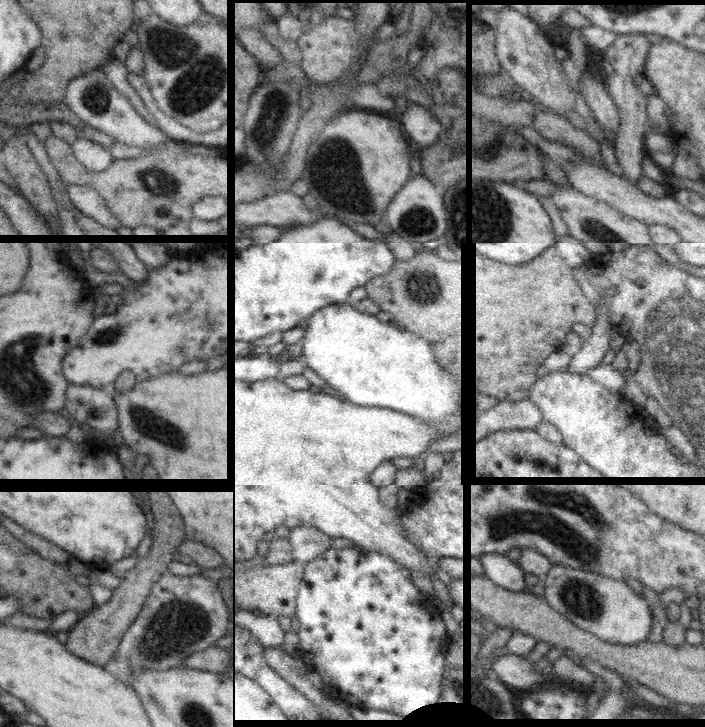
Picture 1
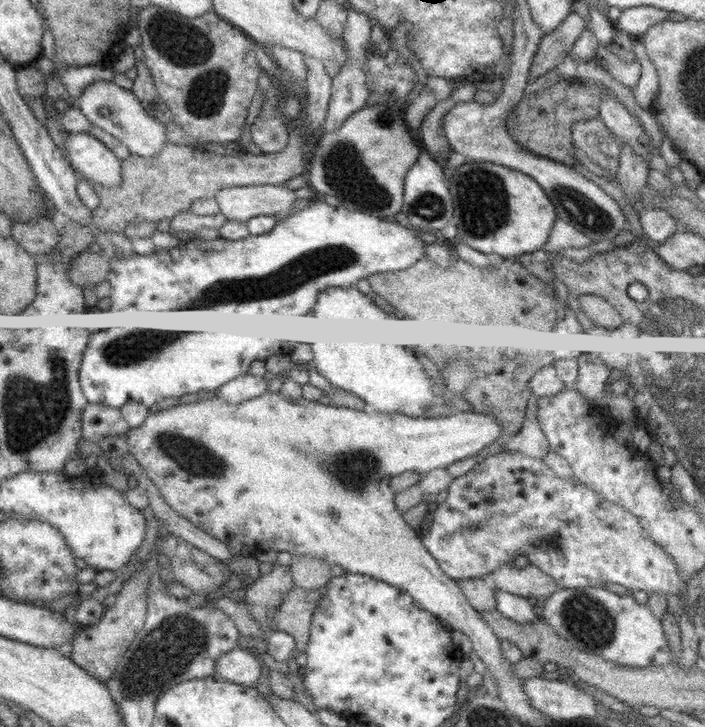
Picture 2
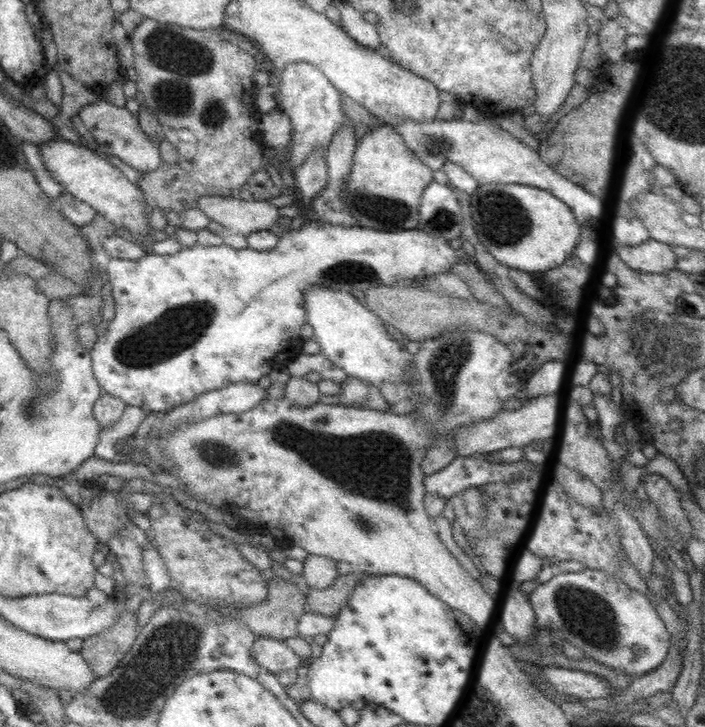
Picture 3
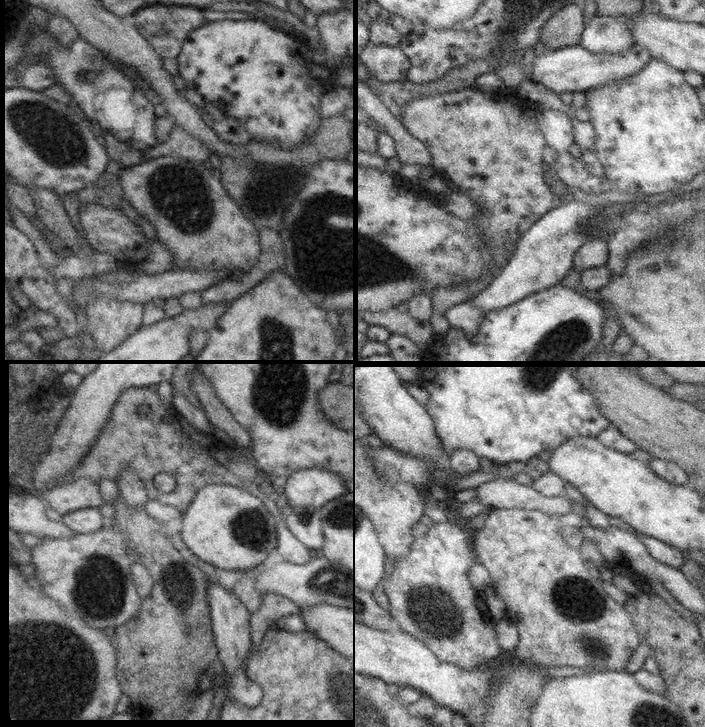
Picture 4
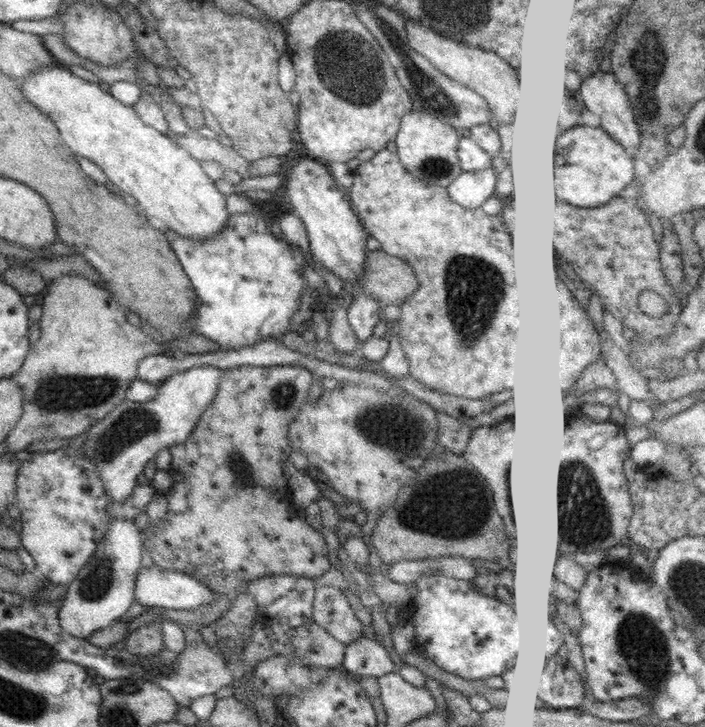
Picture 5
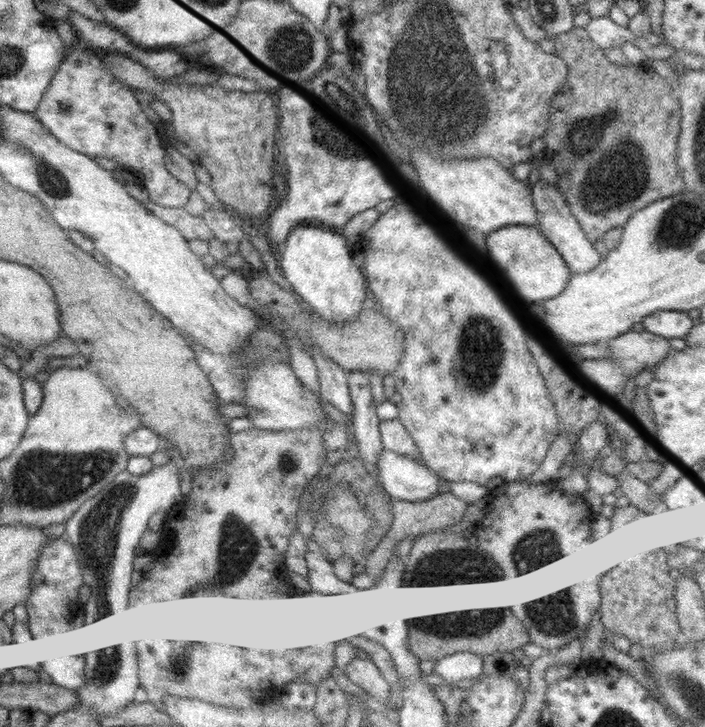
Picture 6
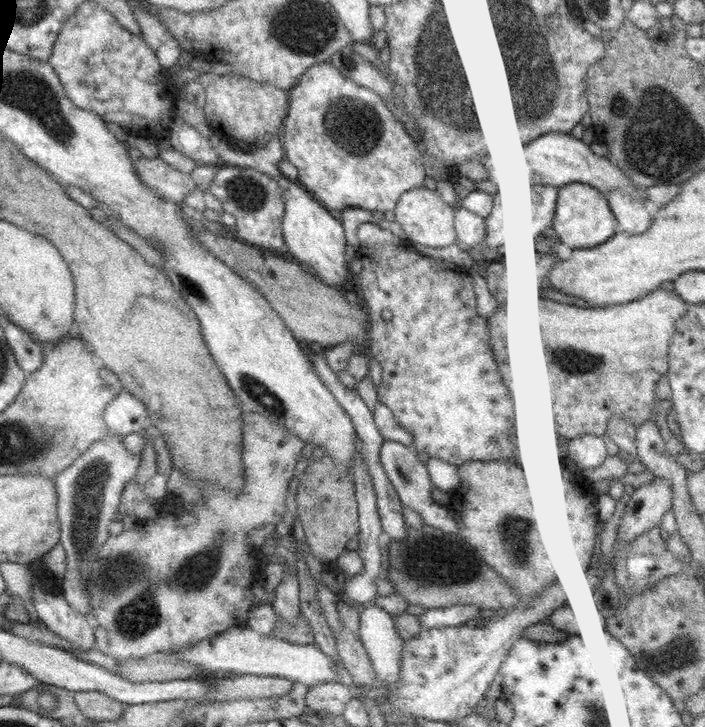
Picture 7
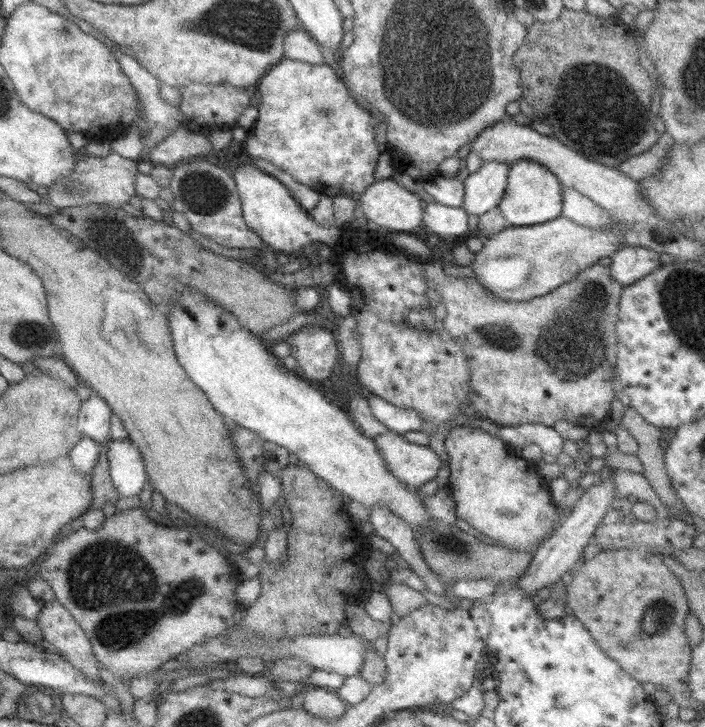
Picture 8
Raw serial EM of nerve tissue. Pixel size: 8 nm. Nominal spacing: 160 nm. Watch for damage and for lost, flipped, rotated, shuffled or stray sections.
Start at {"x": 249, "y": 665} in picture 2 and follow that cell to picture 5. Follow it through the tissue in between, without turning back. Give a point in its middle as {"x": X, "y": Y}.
{"x": 332, "y": 609}

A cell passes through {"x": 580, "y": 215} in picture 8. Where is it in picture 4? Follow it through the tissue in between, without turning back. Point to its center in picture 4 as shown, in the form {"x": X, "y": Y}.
{"x": 229, "y": 618}

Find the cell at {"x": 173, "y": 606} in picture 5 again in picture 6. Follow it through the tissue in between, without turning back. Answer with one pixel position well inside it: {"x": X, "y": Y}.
{"x": 205, "y": 723}

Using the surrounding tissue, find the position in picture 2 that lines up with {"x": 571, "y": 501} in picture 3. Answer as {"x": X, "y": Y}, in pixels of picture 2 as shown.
{"x": 588, "y": 515}

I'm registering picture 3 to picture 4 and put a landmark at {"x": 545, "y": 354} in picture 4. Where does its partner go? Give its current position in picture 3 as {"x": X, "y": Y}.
{"x": 172, "y": 342}

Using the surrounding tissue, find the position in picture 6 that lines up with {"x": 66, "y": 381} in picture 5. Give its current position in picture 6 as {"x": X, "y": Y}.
{"x": 59, "y": 456}

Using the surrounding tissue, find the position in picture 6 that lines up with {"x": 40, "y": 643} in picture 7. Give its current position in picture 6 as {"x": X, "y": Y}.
{"x": 69, "y": 711}

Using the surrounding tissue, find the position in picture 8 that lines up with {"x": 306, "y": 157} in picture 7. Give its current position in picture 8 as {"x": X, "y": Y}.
{"x": 267, "y": 148}

